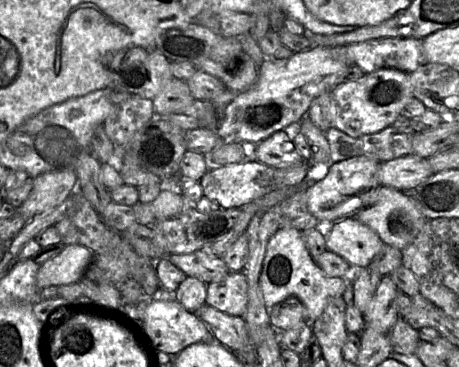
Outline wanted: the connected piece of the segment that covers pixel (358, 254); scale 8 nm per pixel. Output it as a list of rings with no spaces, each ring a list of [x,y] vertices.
[[[353,217],[334,222],[324,238],[326,249],[342,257],[353,269],[369,265],[384,244],[372,229]]]

